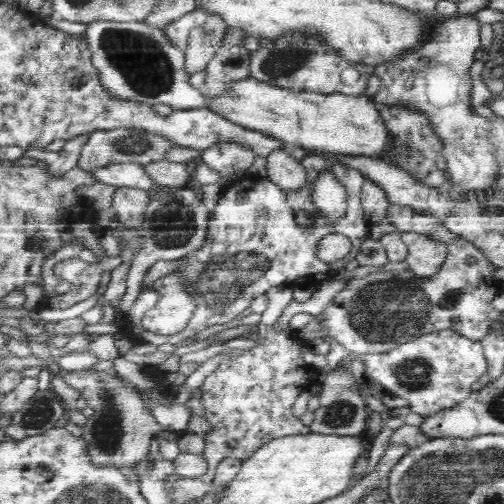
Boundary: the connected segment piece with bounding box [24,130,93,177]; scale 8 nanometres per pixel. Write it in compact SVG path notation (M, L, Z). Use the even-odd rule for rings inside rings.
M93 131L82 132L82 134L70 138L65 142L60 152L42 152L42 149L31 148L24 156L36 158L36 160L44 160L47 164L48 172L54 177L64 176L67 170L73 169L77 166L77 162L82 154L82 149L86 143L91 139Z

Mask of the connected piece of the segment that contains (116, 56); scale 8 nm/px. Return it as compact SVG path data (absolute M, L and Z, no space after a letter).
M90 20L82 34L92 54L100 87L116 101L155 107L168 105L174 111L204 109L203 89L196 89L186 71L186 55L170 40L166 29L119 20Z

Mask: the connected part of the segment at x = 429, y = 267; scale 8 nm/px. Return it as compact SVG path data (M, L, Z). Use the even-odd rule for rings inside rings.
M402 231L402 240L407 246L406 262L415 277L427 280L434 277L438 269L445 264L446 243L429 244L420 238L417 232Z

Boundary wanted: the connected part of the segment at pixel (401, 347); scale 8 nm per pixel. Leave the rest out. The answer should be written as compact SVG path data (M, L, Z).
M450 329L432 331L411 341L388 347L386 351L360 354L357 357L366 368L366 376L384 388L385 396L398 396L410 400L409 410L424 418L447 413L448 410L454 410L456 406L466 402L473 394L472 385L486 375L489 369L483 343Z

